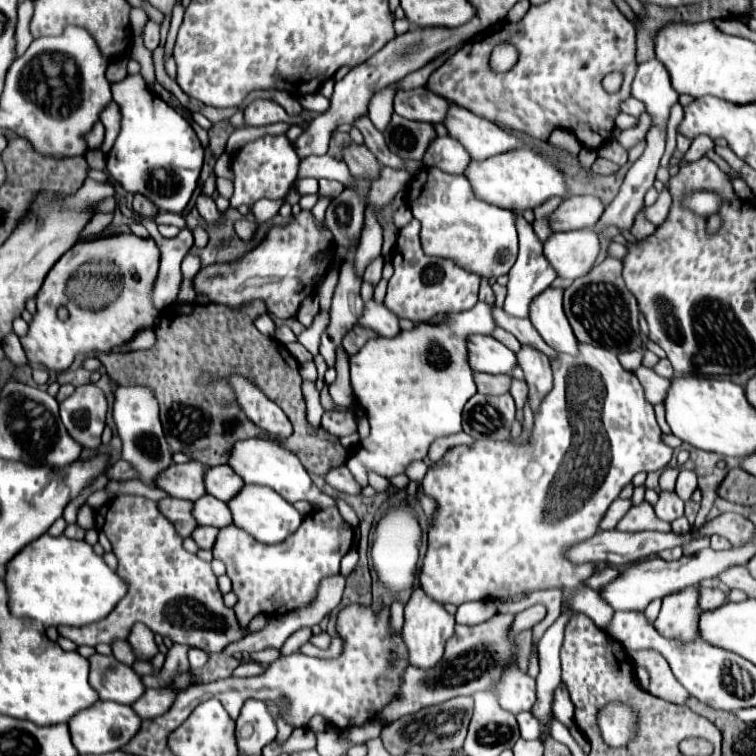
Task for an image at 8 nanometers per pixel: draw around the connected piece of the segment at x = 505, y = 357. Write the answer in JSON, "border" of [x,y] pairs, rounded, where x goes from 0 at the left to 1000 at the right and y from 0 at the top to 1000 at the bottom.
{"border":[[[626,444],[620,447],[620,481],[626,492],[676,495],[687,479],[684,468],[652,444]]]}

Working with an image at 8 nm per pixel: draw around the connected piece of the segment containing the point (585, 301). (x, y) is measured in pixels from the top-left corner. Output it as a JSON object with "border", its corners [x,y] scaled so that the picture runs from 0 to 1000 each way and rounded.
{"border":[[[800,341],[774,368],[766,368],[747,384],[745,407],[766,452],[803,460],[813,468],[848,463],[845,444],[845,407],[840,392],[829,384],[821,365],[821,344]]]}

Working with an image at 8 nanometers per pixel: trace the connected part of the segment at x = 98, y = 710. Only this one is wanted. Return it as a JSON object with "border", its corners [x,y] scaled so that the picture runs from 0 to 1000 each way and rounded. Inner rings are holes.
{"border":[[[131,926],[123,939],[110,939],[91,955],[97,987],[102,987],[104,997],[144,997],[152,992],[160,992],[165,984],[173,981],[173,976],[187,966],[187,950],[173,939],[173,934],[160,934],[152,929],[136,929]]]}

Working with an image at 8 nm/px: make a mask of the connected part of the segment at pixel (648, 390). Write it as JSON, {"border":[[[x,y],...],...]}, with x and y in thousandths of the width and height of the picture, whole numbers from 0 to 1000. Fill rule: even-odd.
{"border":[[[843,487],[840,489],[840,497],[845,500],[845,505],[851,508],[853,513],[853,526],[861,532],[861,534],[872,534],[880,529],[882,524],[882,516],[885,516],[885,508],[888,503],[885,500],[877,500],[872,495],[866,495],[864,487]]]}

